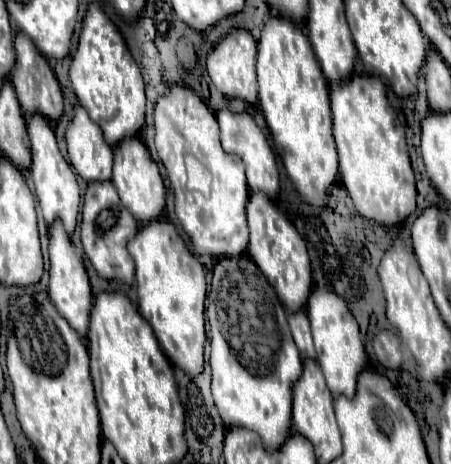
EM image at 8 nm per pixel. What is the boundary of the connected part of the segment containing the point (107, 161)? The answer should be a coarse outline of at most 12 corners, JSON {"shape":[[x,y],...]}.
{"shape":[[82,107],[66,131],[84,181],[112,177],[112,149]]}

